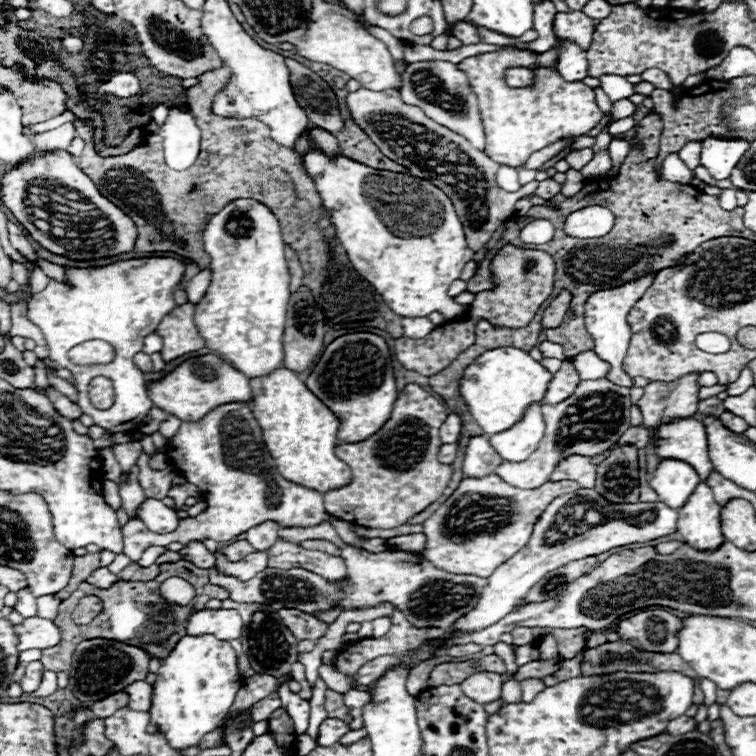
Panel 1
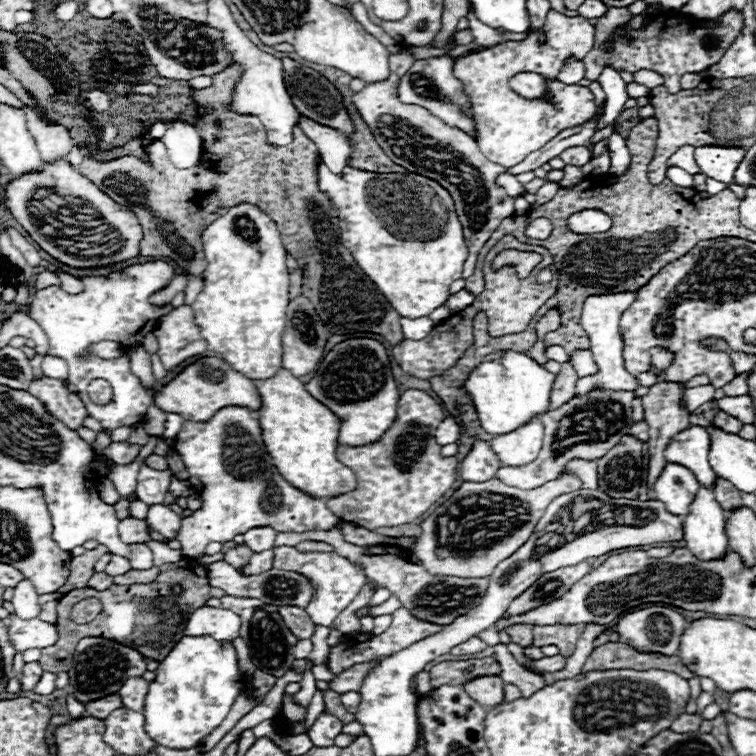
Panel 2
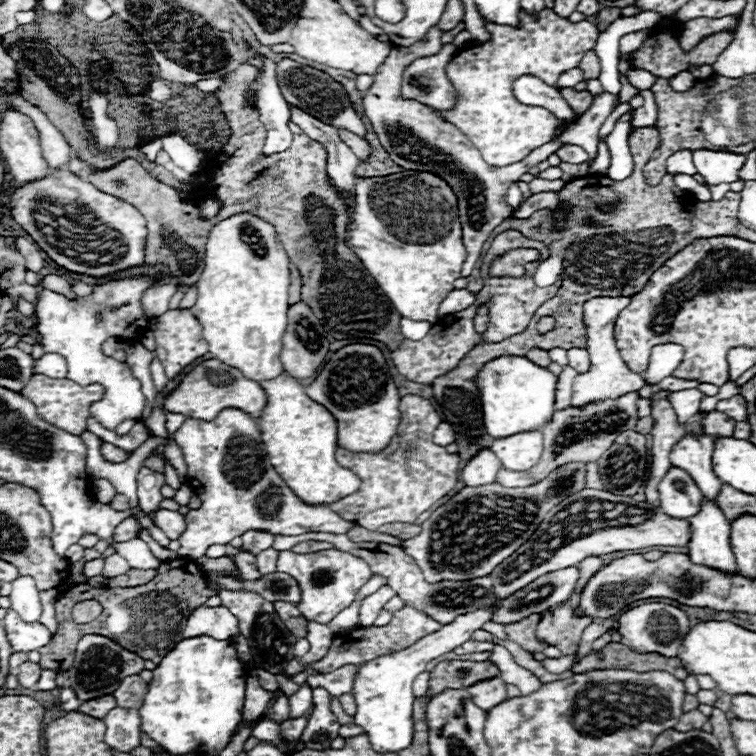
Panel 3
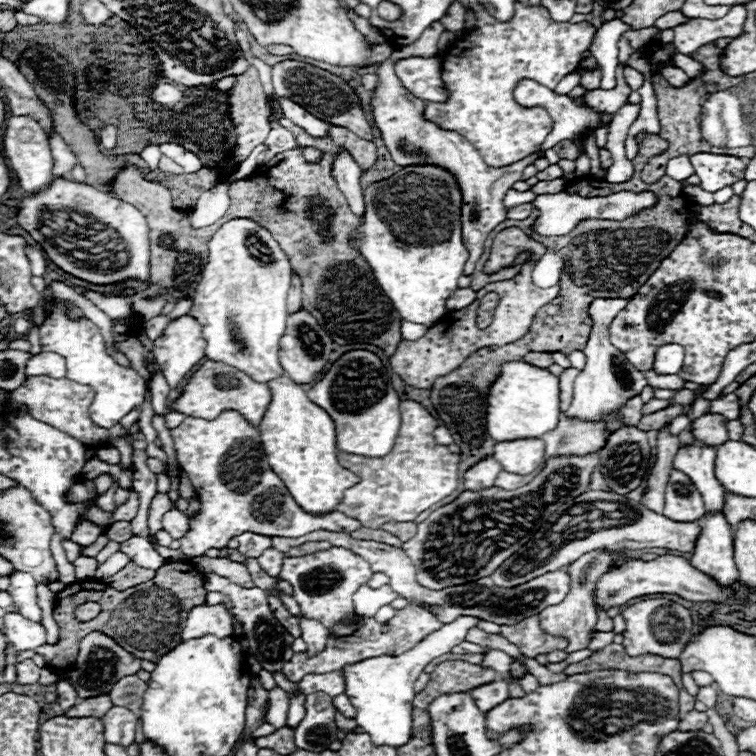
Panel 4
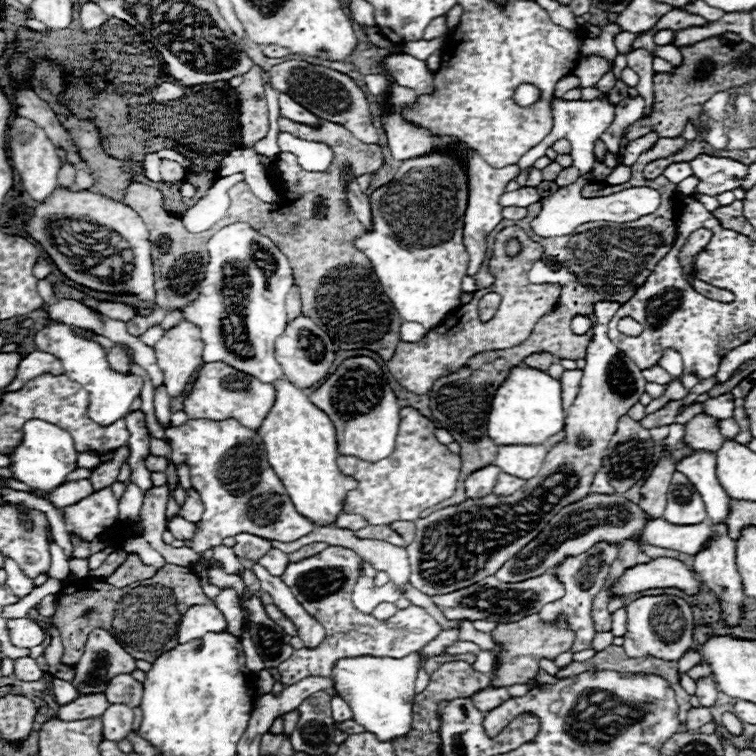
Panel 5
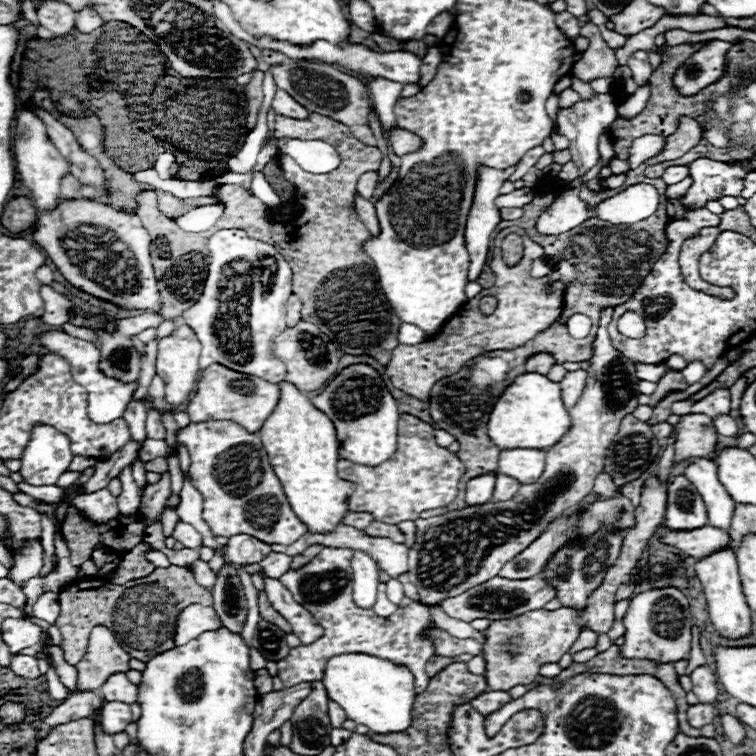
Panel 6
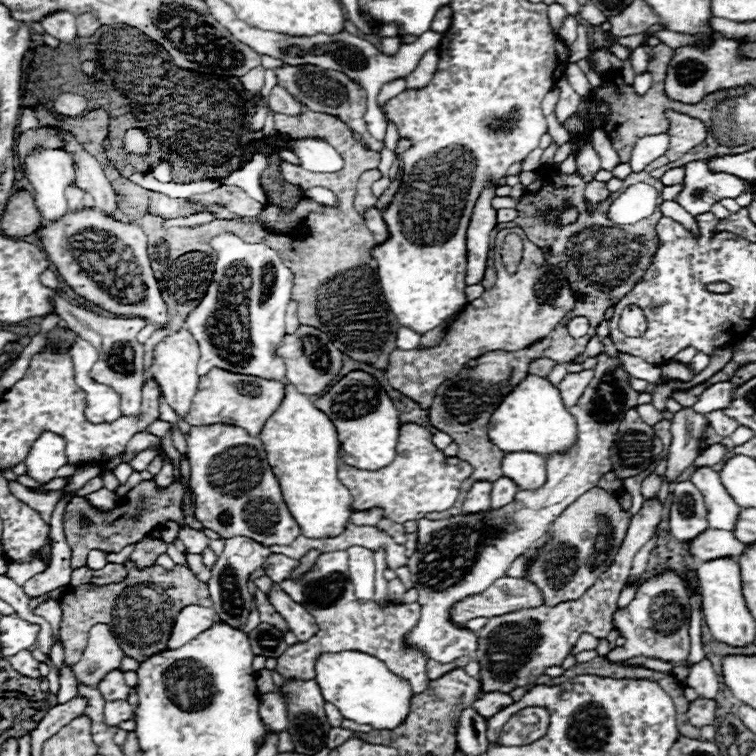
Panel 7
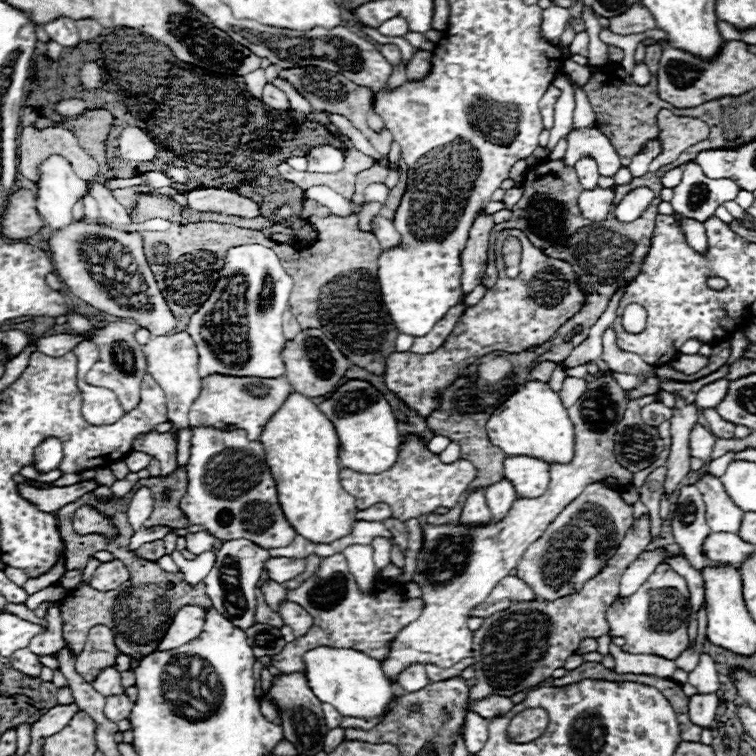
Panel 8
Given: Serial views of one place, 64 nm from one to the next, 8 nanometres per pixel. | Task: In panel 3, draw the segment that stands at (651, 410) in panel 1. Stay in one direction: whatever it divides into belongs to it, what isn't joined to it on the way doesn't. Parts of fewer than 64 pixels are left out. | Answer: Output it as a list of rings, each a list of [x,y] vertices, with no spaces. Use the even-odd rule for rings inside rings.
[[[656,390],[650,396],[650,400],[652,400],[650,416],[654,418],[654,426],[650,430],[650,434],[652,434],[652,468],[650,468],[650,476],[648,476],[648,484],[646,484],[646,502],[654,504],[654,506],[660,506],[658,482],[672,466],[668,460],[670,448],[686,432],[686,426],[678,422],[678,416],[668,400],[668,394],[670,394],[670,390]]]

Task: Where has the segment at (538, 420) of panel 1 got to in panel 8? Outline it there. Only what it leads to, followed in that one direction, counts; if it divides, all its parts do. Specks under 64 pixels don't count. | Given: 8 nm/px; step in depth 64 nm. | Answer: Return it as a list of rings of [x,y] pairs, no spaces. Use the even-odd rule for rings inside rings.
[[[506,456],[504,476],[514,484],[518,496],[540,496],[548,488],[548,464],[532,456]]]

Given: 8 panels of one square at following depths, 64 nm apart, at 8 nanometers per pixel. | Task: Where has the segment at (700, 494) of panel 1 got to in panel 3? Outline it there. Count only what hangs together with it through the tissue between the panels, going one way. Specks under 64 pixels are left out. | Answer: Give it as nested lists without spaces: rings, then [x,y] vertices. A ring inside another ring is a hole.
[[[702,498],[700,512],[688,520],[688,554],[696,564],[706,564],[722,572],[736,572],[730,546],[730,522],[714,500]]]

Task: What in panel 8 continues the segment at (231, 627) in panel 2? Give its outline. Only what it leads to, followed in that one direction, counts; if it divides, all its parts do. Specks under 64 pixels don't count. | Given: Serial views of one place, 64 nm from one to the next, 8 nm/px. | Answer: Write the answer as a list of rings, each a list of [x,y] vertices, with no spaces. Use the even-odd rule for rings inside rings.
[[[182,606],[176,612],[176,616],[174,616],[166,636],[162,638],[158,650],[174,650],[174,648],[194,640],[202,632],[204,622],[206,622],[206,608],[202,608],[202,606]]]

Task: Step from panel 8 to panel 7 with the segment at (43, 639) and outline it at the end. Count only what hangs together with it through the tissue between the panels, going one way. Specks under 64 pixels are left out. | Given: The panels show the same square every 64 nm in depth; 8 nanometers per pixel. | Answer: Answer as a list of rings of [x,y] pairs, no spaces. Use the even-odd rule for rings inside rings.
[[[50,598],[50,600],[42,602],[42,604],[38,604],[38,606],[34,608],[34,614],[36,614],[36,616],[42,616],[46,622],[50,622],[54,638],[60,638],[60,618],[62,618],[62,610],[60,610],[58,600]]]

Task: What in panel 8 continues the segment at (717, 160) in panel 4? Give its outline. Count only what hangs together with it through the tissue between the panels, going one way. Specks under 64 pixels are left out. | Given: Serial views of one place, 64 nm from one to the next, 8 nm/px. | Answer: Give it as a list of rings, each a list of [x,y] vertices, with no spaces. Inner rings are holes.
[[[688,162],[684,166],[682,182],[674,188],[674,198],[670,202],[678,214],[704,222],[720,204],[734,200],[738,192],[740,188],[734,180],[708,178],[698,164]]]

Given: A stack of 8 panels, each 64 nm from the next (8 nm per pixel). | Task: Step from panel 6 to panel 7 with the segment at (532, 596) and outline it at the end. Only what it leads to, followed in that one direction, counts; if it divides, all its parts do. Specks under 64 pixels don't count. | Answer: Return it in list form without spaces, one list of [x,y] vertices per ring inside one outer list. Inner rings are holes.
[[[504,576],[504,578],[498,578],[484,592],[456,602],[450,614],[456,622],[464,624],[478,616],[494,618],[494,616],[502,616],[522,608],[536,608],[542,604],[544,604],[544,596],[534,582],[526,578]]]

